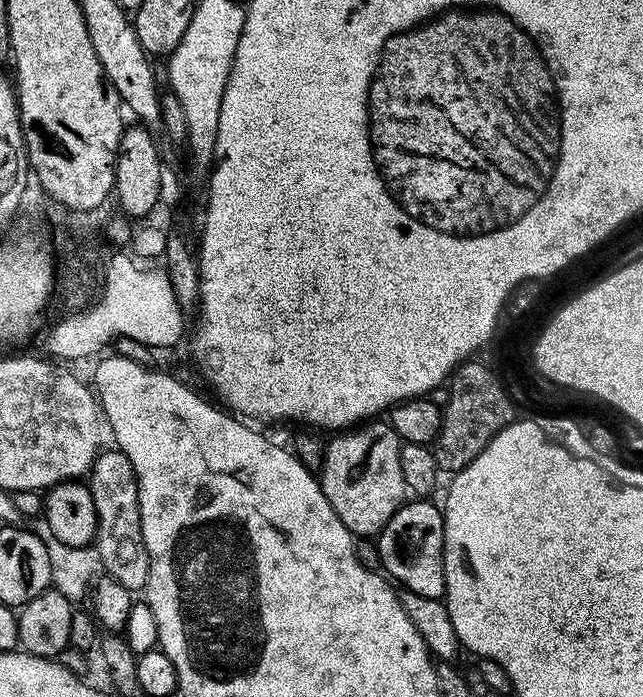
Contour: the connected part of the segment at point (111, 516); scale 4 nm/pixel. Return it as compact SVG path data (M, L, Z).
M119 450L101 451L92 464L90 487L98 526L94 547L101 556L102 568L122 586L133 590L143 589L150 574L150 558L142 538L142 518L138 506L138 482L130 458Z

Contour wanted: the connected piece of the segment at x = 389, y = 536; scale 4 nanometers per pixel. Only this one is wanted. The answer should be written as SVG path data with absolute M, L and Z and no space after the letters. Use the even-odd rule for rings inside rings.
M431 499L413 501L413 504L403 503L381 529L378 535L380 560L384 563L383 571L401 589L439 600L444 594L444 514L437 505L435 508L431 504Z

